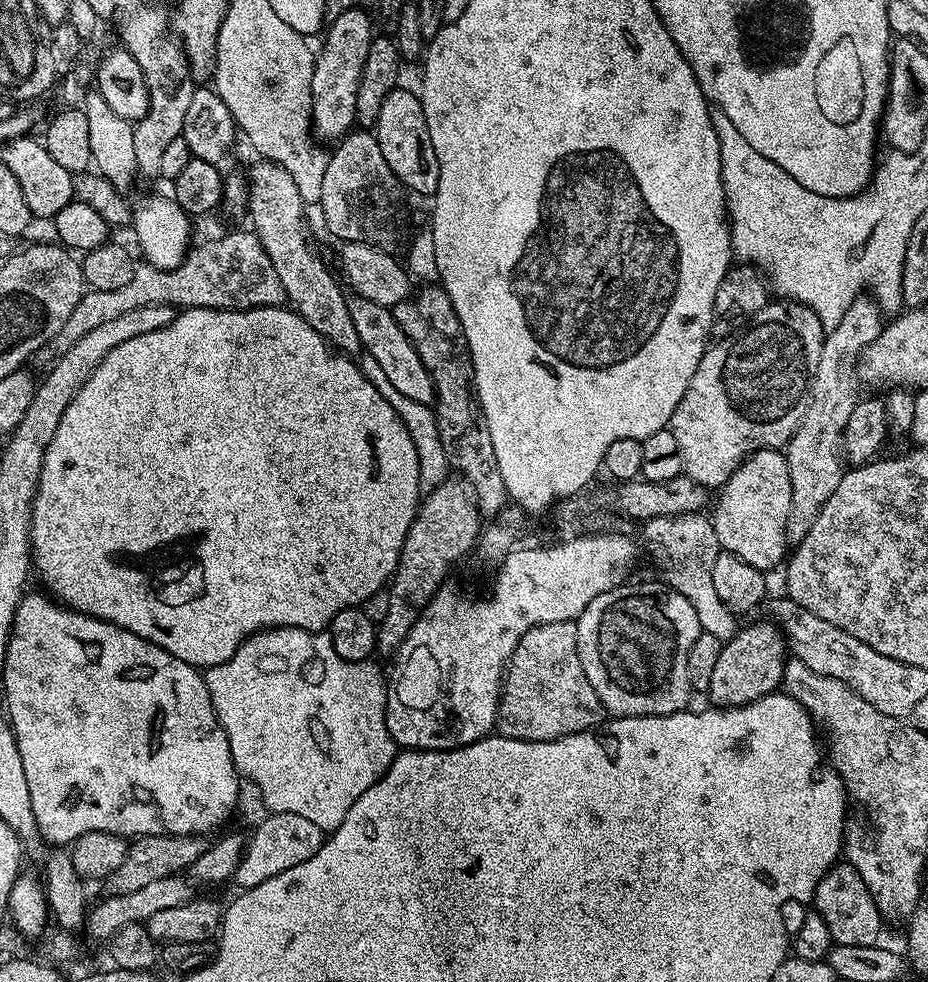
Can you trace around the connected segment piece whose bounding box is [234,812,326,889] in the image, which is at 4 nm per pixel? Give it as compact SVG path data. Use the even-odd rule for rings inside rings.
M274 812L265 817L265 820L253 830L252 837L250 835L247 837L244 853L236 867L234 880L235 883L240 883L241 889L258 886L262 882L266 882L266 878L274 878L274 874L282 874L282 870L290 870L290 866L298 866L298 862L306 862L306 858L314 858L314 854L318 854L318 850L324 845L326 839L324 831L318 826L314 826L314 822L301 818L298 814Z

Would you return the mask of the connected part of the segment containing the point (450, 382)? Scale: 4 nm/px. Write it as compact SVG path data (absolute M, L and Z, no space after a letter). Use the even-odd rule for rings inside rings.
M424 286L420 289L414 298L397 304L392 313L398 326L402 326L406 338L410 338L414 350L418 350L422 366L426 366L436 384L434 411L448 467L453 473L461 472L456 474L462 477L471 492L481 517L491 518L509 503L508 491L506 482L502 482L502 470L498 470L498 458L494 458L494 442L490 442L490 430L476 396L474 366L466 334L462 330L462 322L458 322L458 314L454 314L450 294L446 294L444 288Z

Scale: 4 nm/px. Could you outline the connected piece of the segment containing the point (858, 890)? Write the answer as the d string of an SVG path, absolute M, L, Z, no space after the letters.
M837 862L818 882L814 897L814 911L826 922L833 944L870 946L879 941L882 909L872 897L872 891L847 862Z

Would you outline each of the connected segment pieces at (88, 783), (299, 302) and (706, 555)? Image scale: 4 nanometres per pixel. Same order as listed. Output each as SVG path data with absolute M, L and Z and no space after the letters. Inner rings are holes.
M43 591L30 592L21 595L20 604L16 608L16 617L12 619L12 630L8 637L8 649L6 650L6 658L2 661L2 668L4 668L4 700L8 703L6 715L9 724L12 725L12 733L16 735L18 754L22 754L22 766L26 770L26 782L30 785L30 803L34 806L34 818L38 822L41 837L45 841L49 840L47 842L49 845L68 846L82 834L90 834L91 832L105 832L106 834L114 834L125 838L135 838L137 836L204 836L209 834L208 832L214 831L219 824L226 823L228 815L235 810L236 803L240 800L242 780L232 761L230 742L226 738L226 730L222 730L222 726L216 720L216 711L210 702L210 690L206 690L206 682L201 669L191 668L189 664L182 662L182 658L174 658L174 654L162 650L162 646L154 646L154 642L146 642L142 638L138 638L138 634L130 634L130 630L122 630L105 620L96 620L92 616L76 612L73 608L63 607Z
M260 158L255 162L257 164L246 172L246 216L252 219L251 231L255 232L262 242L274 270L278 273L287 303L298 315L306 318L306 322L310 322L310 326L314 326L314 330L318 330L318 334L322 334L322 338L327 344L331 344L333 349L344 354L359 353L360 339L350 318L349 297L344 296L345 289L337 277L334 274L332 277L327 266L316 257L316 252L308 241L308 224L304 221L306 205L302 194L298 194L298 188L294 186L294 178L290 178L290 174L282 170L282 166L272 164L268 160Z
M691 512L677 516L663 516L643 521L644 548L652 559L654 567L660 571L659 579L672 588L698 614L700 631L714 634L721 642L735 636L738 631L737 613L732 612L718 593L714 591L714 558L722 551L718 534L714 534L711 519L704 512Z

